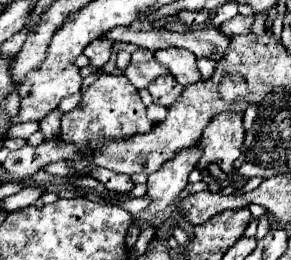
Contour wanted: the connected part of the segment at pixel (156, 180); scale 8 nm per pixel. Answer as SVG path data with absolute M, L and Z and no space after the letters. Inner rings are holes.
M194 144L190 148L176 152L176 156L164 162L158 172L148 176L148 196L152 198L152 204L144 210L144 214L148 216L150 222L164 214L166 208L178 198L178 194L188 184L188 174L194 170L200 156L202 148Z

